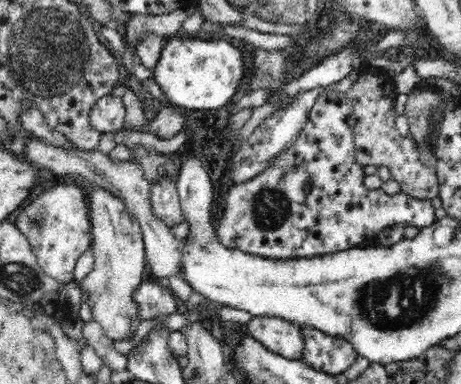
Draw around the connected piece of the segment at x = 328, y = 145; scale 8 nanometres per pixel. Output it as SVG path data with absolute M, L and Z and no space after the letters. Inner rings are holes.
M334 91L325 93L317 99L315 107L311 109L309 120L305 128L301 131L297 141L293 143L290 149L281 153L276 160L272 162L268 169L265 169L257 177L250 178L249 181L238 182L233 184L224 195L224 210L220 215L219 230L217 231L217 238L220 239L221 244L227 246L229 249L238 249L245 253L253 254L254 256L261 256L272 260L292 260L295 258L310 258L313 256L320 256L323 254L330 254L333 252L342 252L349 248L360 246L369 246L376 243L376 238L382 230L387 230L389 227L396 227L397 225L405 224L406 226L415 226L416 228L425 228L432 225L435 221L435 208L431 205L431 200L428 198L415 198L409 194L398 192L394 195L389 195L379 189L367 189L363 183L364 169L355 160L354 147L354 104L349 100L345 93L338 93Z

